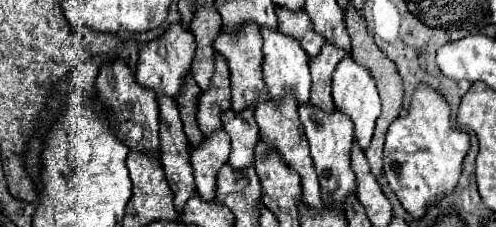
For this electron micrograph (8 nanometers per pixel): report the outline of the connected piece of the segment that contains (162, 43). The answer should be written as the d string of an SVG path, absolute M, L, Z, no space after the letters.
M181 21L173 23L159 39L149 41L147 47L139 51L137 71L135 71L137 83L153 89L157 95L167 95L167 97L175 99L181 93L183 75L191 69L193 53L195 53L195 37L191 35L191 31L187 27L181 25Z

